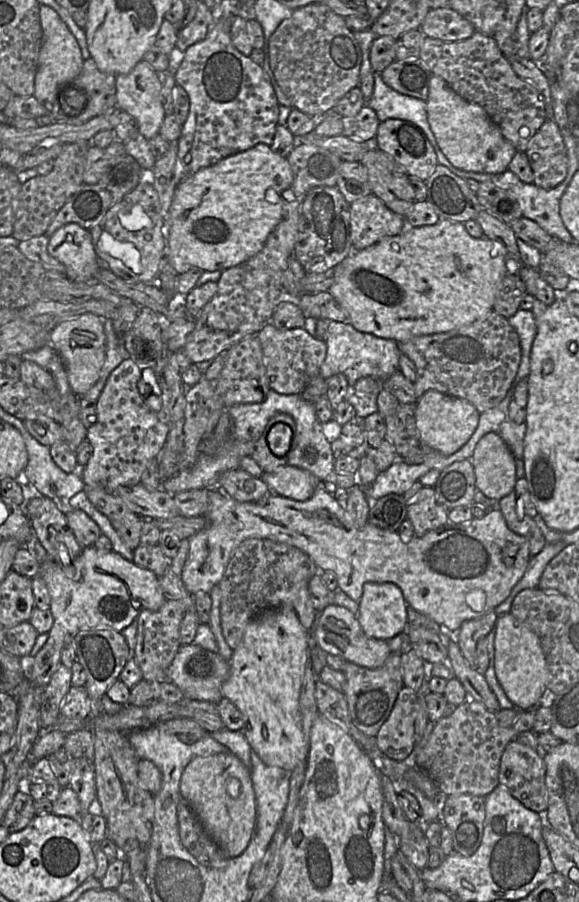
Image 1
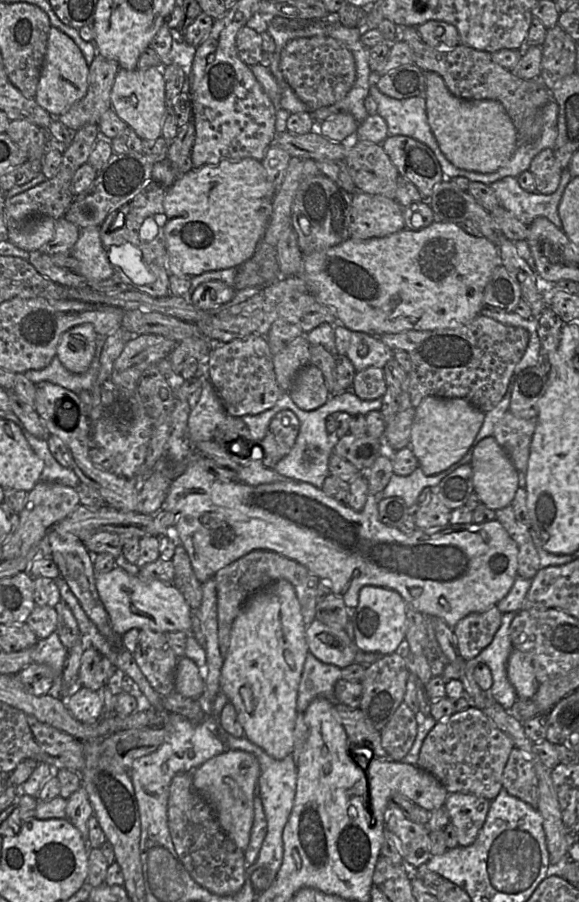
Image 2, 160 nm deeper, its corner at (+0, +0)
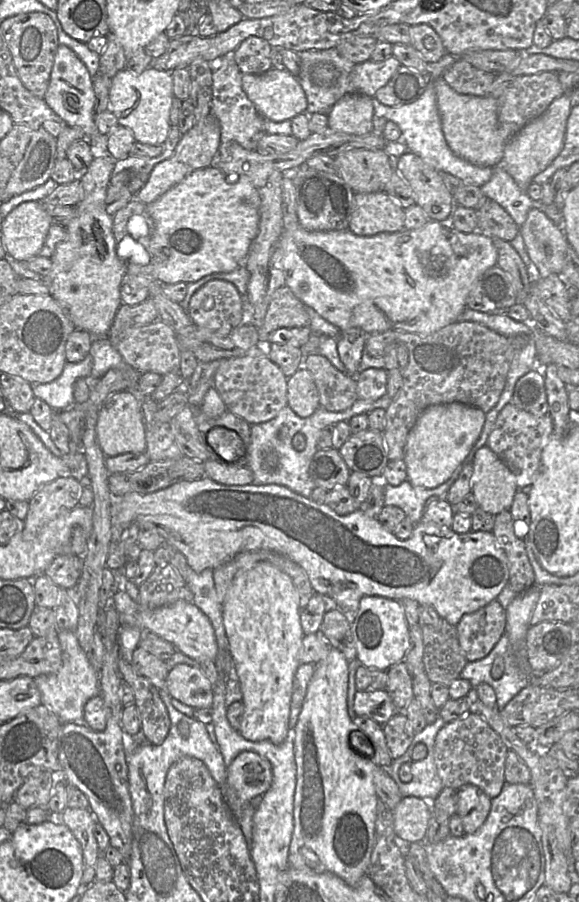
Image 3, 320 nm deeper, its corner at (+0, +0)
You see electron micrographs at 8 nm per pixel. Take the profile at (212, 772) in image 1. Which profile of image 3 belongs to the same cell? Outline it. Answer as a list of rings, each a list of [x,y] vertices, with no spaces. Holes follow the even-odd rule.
[[[243,751],[227,767],[226,782],[244,804],[250,804],[252,798],[262,796],[270,788],[272,783],[271,764],[255,752]]]

